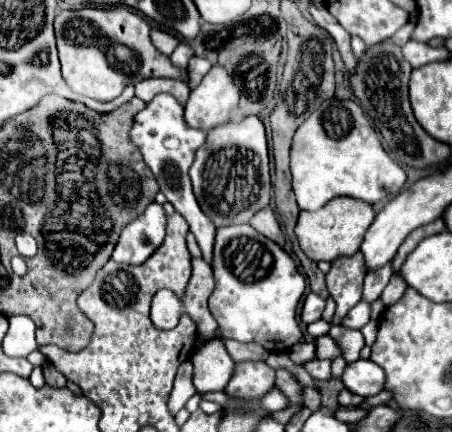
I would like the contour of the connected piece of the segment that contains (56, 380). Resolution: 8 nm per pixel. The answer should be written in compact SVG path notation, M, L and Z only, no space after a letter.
M48 365L44 367L43 372L44 372L45 382L49 386L54 388L66 387L67 384L66 378L60 372L58 372L54 368L54 366Z

